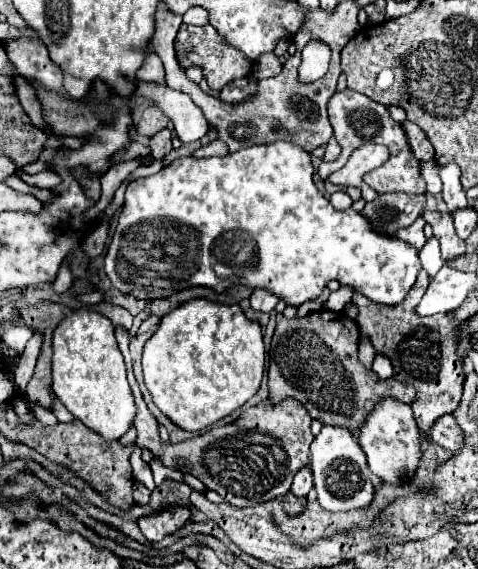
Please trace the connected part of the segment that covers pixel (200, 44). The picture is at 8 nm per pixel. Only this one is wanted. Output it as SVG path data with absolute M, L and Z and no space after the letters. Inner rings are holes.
M181 24L181 30L175 38L175 50L177 50L177 58L183 68L189 68L193 64L203 68L203 76L207 78L207 82L213 90L221 90L227 82L247 76L253 66L253 62L249 58L245 58L243 54L239 54L239 50L233 50L231 46L227 46L225 40L215 32L215 28L211 24L207 24L207 26Z

